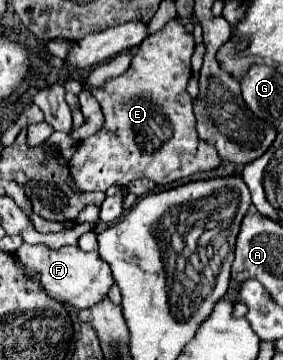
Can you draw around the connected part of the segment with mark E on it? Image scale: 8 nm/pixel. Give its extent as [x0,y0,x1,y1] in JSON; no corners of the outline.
[68,19,222,191]

